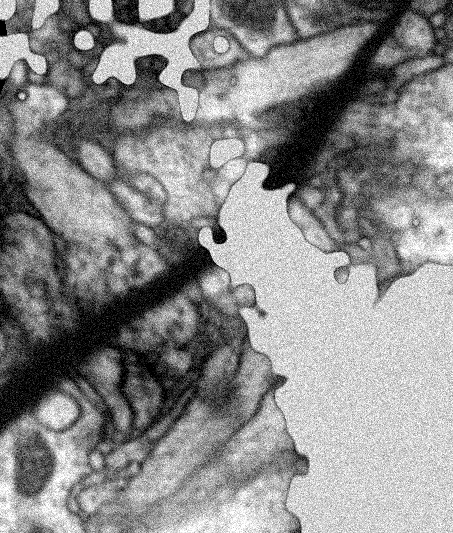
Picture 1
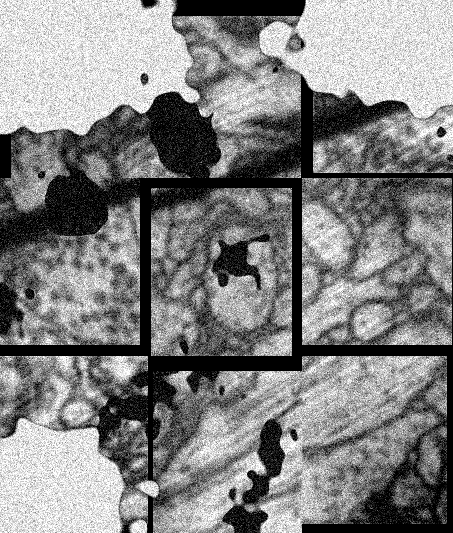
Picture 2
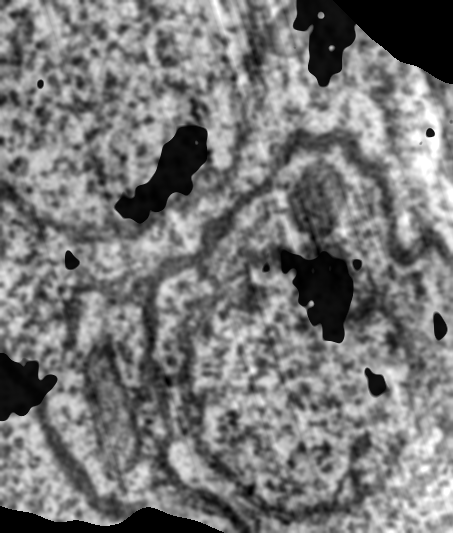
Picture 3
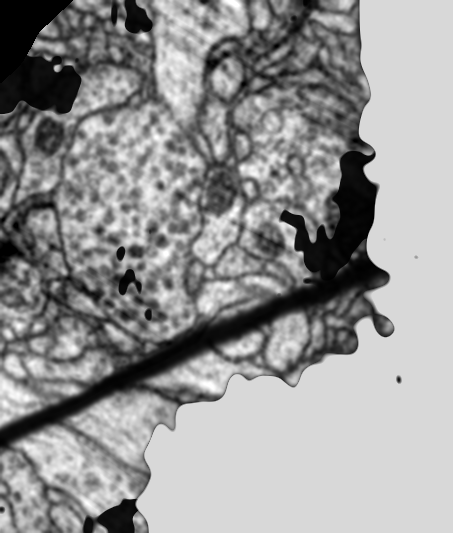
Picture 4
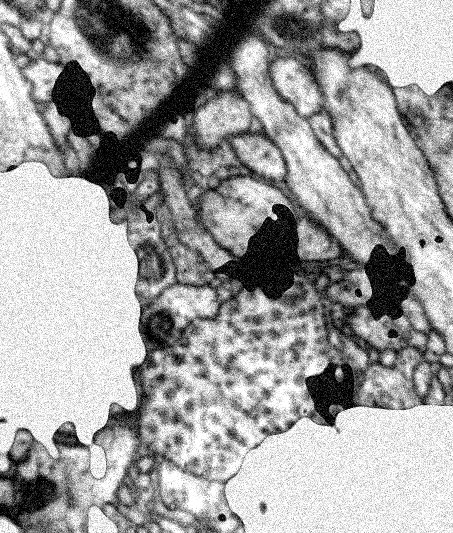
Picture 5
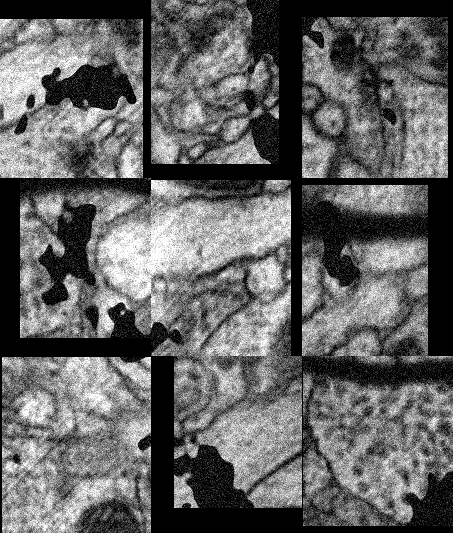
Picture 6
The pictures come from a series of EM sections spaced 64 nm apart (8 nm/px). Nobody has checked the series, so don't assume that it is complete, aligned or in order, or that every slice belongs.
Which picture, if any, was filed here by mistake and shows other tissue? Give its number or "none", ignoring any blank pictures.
3

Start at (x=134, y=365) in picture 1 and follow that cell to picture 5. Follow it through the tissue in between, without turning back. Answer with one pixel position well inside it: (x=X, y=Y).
(x=385, y=325)

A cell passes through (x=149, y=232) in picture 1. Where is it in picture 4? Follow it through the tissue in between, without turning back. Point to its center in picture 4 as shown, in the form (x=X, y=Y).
(x=199, y=141)

